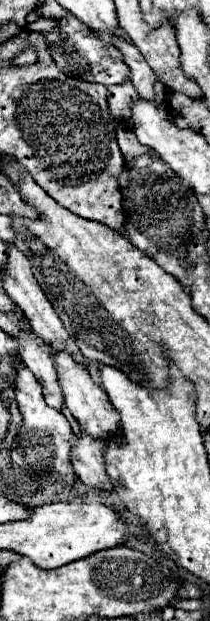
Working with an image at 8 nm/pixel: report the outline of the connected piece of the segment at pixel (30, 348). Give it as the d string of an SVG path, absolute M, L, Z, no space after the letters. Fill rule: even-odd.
M23 330L21 338L17 340L19 348L21 348L21 358L25 362L25 366L33 372L33 376L37 378L37 382L43 388L43 396L45 402L49 402L51 408L63 412L65 408L65 398L63 398L63 390L59 384L59 376L51 358L53 348L43 342L39 336Z

